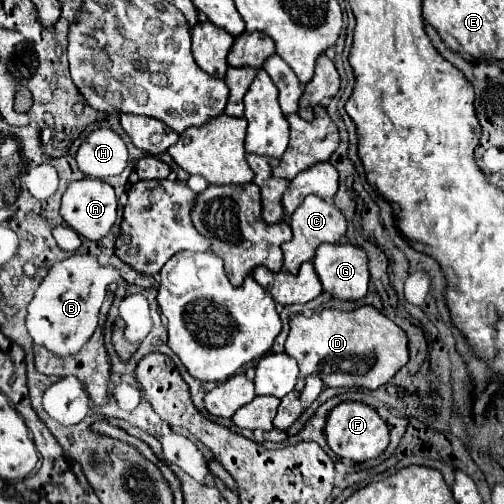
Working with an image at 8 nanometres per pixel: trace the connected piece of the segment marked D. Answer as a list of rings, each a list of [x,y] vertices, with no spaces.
[[[368,304],[352,312],[324,308],[320,312],[292,314],[286,354],[300,366],[300,376],[296,382],[298,392],[304,388],[306,376],[310,374],[318,374],[324,386],[374,390],[386,384],[410,360],[404,330]]]

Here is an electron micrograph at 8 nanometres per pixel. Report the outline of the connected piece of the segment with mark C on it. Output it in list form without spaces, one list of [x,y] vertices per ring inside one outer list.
[[[306,196],[304,202],[298,206],[298,210],[292,214],[290,218],[290,228],[292,228],[292,240],[282,244],[282,252],[284,252],[284,268],[292,274],[298,272],[300,264],[306,260],[312,260],[314,250],[322,244],[322,242],[330,242],[336,244],[344,238],[346,234],[346,218],[340,212],[340,208],[330,202],[330,200],[320,200],[318,196]]]

